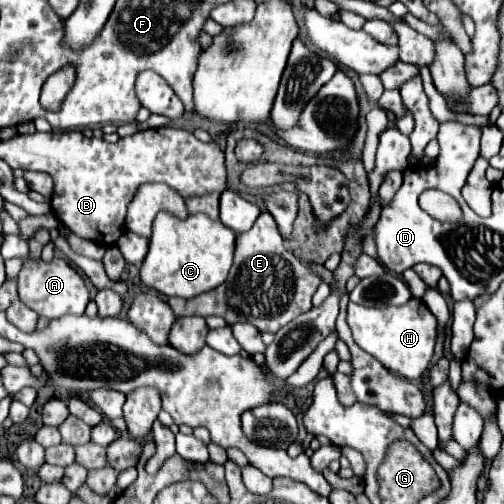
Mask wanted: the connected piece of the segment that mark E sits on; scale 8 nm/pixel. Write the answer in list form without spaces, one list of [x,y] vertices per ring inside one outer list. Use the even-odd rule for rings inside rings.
[[[262,211],[252,229],[236,237],[234,267],[226,283],[192,299],[170,297],[168,305],[172,307],[176,317],[220,315],[226,319],[228,325],[246,321],[252,323],[258,331],[276,333],[280,327],[296,319],[300,313],[312,309],[312,295],[316,293],[320,283],[322,279],[310,273],[294,257],[294,253],[290,253],[290,249],[284,247],[276,221],[268,211]]]

